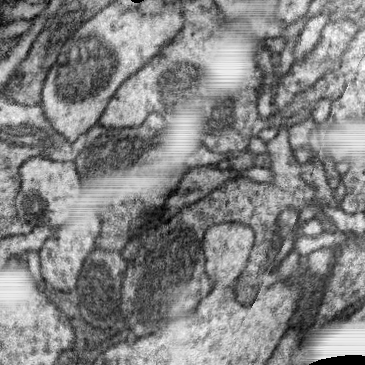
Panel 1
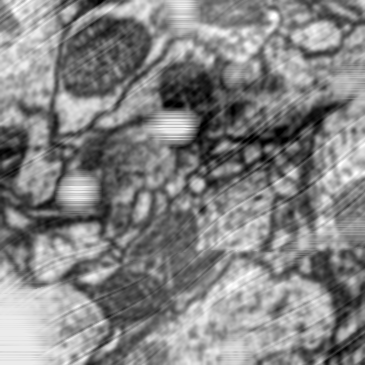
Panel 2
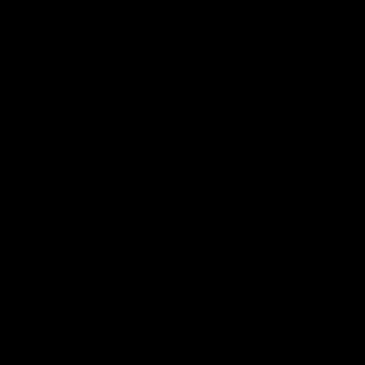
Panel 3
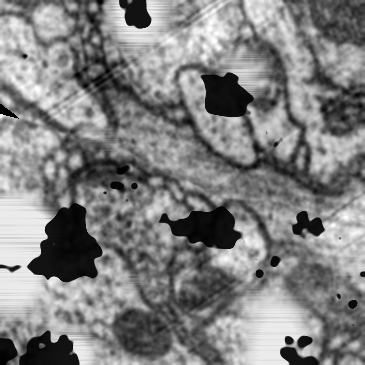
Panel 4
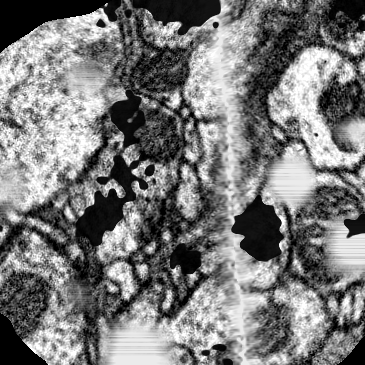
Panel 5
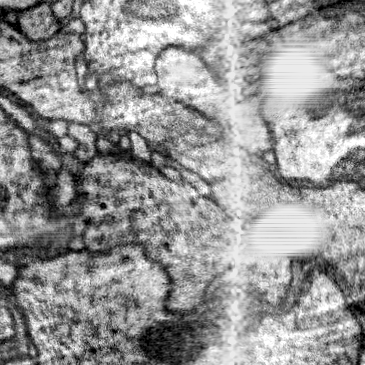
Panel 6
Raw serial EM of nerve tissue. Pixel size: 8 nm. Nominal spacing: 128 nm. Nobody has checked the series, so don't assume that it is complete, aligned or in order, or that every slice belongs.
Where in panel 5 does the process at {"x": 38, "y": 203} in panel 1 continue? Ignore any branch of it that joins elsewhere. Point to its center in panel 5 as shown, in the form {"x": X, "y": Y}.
{"x": 322, "y": 103}

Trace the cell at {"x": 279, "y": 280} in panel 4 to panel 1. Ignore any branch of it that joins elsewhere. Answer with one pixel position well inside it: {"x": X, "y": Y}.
{"x": 3, "y": 339}

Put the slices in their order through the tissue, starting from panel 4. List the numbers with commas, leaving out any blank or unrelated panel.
4, 6, 5, 2, 1

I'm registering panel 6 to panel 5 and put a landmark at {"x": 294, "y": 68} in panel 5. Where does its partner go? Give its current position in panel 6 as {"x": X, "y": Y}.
{"x": 322, "y": 175}

